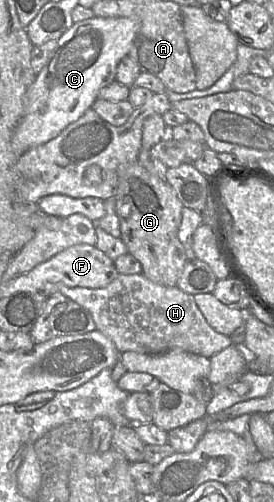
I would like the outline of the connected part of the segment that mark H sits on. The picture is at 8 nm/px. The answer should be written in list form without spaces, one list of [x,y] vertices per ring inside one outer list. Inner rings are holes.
[[[118,274],[109,285],[96,289],[47,283],[42,292],[46,296],[60,293],[88,310],[96,330],[107,336],[120,353],[158,354],[182,349],[211,358],[233,344],[230,336],[217,332],[209,325],[196,305],[194,295],[177,286],[155,283],[142,274]]]

